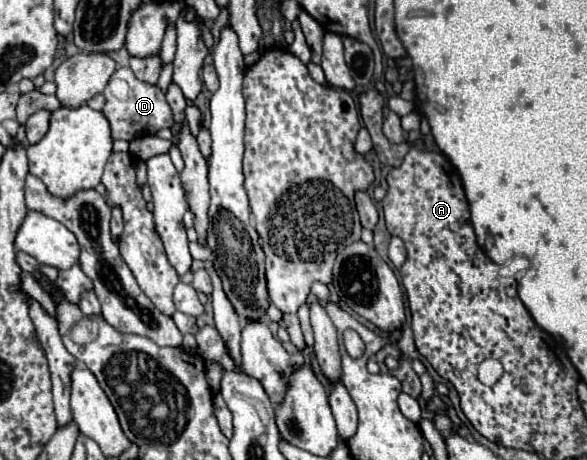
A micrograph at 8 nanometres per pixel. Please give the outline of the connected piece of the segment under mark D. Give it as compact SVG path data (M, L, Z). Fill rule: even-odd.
M129 67L117 69L105 91L105 107L103 113L109 119L111 125L111 135L113 139L125 139L133 141L137 133L157 133L163 127L173 127L173 113L169 109L169 103L165 101L165 93L157 85L145 85L145 81L139 81Z

